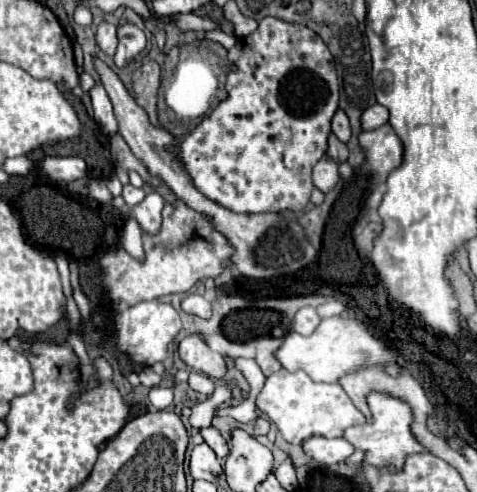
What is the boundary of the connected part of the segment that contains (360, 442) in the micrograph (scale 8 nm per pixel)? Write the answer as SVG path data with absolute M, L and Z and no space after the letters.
M371 393L367 397L369 407L373 411L373 423L365 423L365 425L355 425L351 429L345 431L345 439L355 447L355 449L363 449L367 453L365 457L365 465L373 465L373 467L385 467L391 465L395 469L403 467L403 459L407 455L425 451L423 447L419 447L419 443L415 441L413 433L411 433L411 407L407 403L403 403L401 399L391 399L389 395L383 393Z

